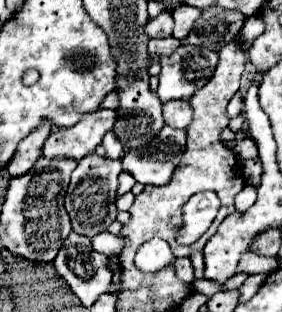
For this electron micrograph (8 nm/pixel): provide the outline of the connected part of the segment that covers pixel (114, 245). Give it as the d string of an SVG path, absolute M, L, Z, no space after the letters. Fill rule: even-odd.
M104 232L104 234L98 234L96 238L92 238L92 248L100 254L106 254L108 258L112 260L118 260L118 254L120 254L120 248L122 248L122 240L110 232Z

